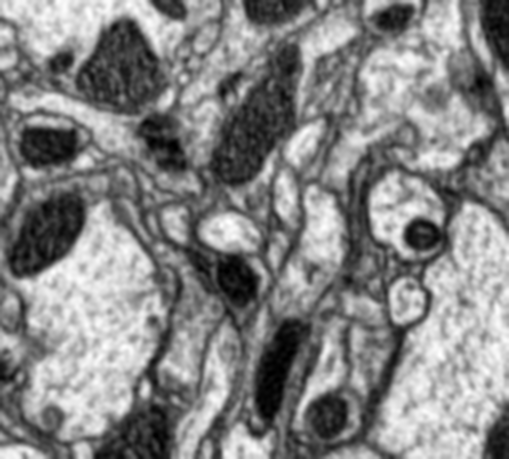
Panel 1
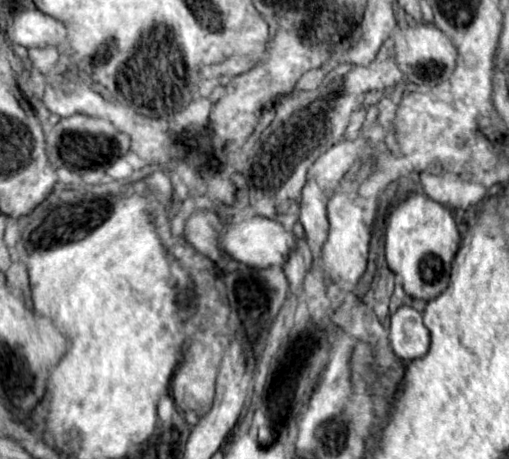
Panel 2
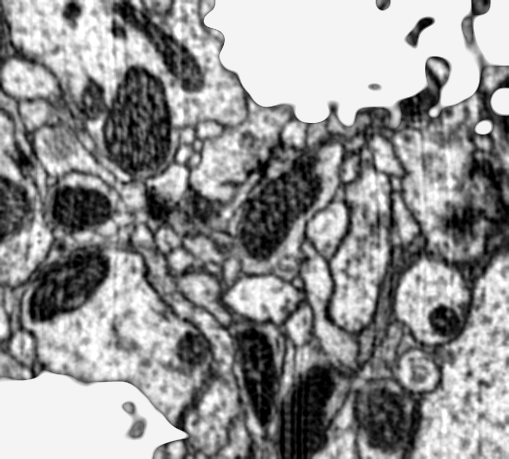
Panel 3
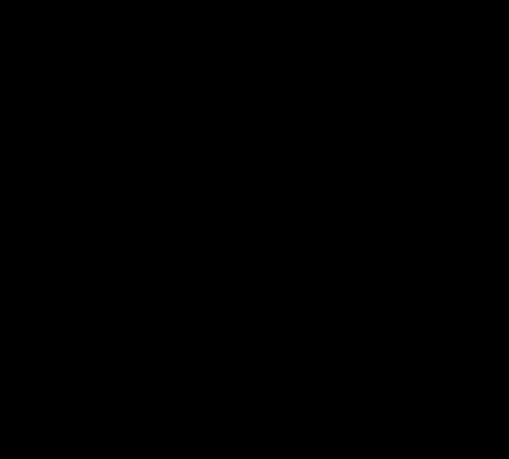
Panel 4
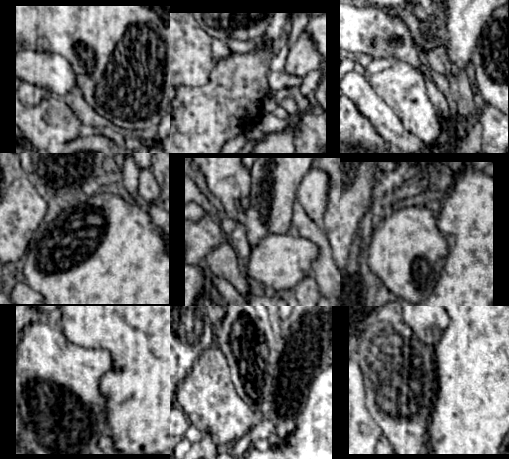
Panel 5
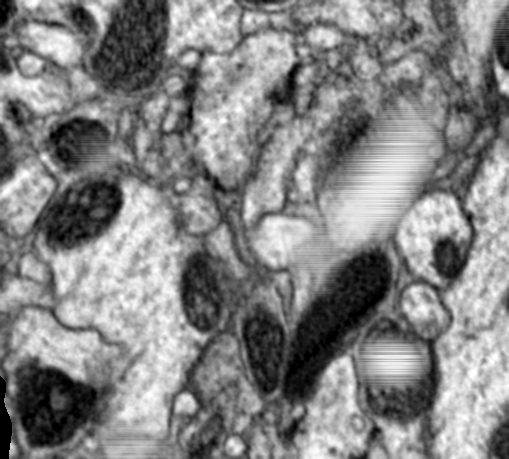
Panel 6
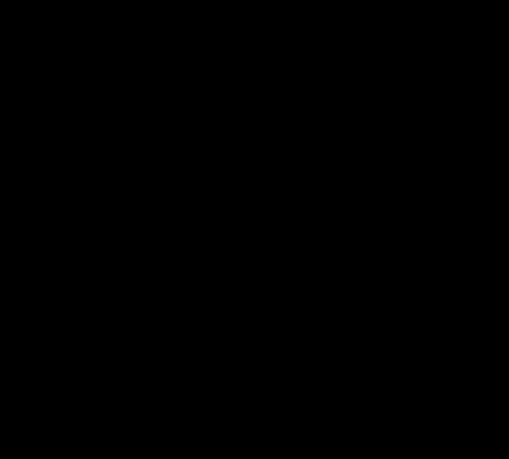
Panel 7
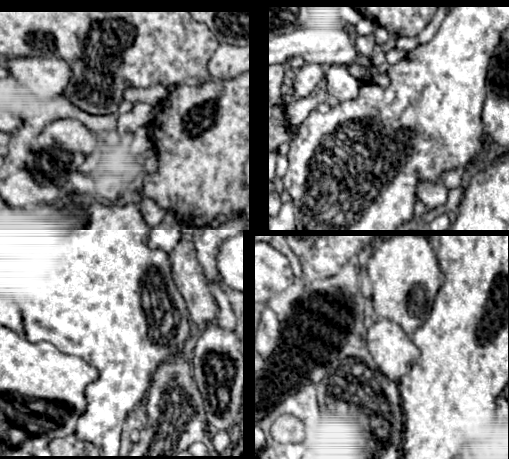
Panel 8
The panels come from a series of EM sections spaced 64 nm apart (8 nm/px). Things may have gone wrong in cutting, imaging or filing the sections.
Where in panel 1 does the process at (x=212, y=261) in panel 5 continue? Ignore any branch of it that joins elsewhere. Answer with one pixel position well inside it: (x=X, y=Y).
(x=174, y=218)

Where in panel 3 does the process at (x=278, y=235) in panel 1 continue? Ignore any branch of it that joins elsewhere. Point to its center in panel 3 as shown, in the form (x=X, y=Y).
(x=299, y=326)

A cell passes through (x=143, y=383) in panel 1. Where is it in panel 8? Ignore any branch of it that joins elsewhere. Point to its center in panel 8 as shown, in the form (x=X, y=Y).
(x=137, y=419)

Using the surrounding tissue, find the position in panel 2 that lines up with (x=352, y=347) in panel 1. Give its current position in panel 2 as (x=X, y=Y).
(x=358, y=368)

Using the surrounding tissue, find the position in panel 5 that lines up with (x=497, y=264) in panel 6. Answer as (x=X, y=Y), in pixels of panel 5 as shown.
(x=473, y=280)

